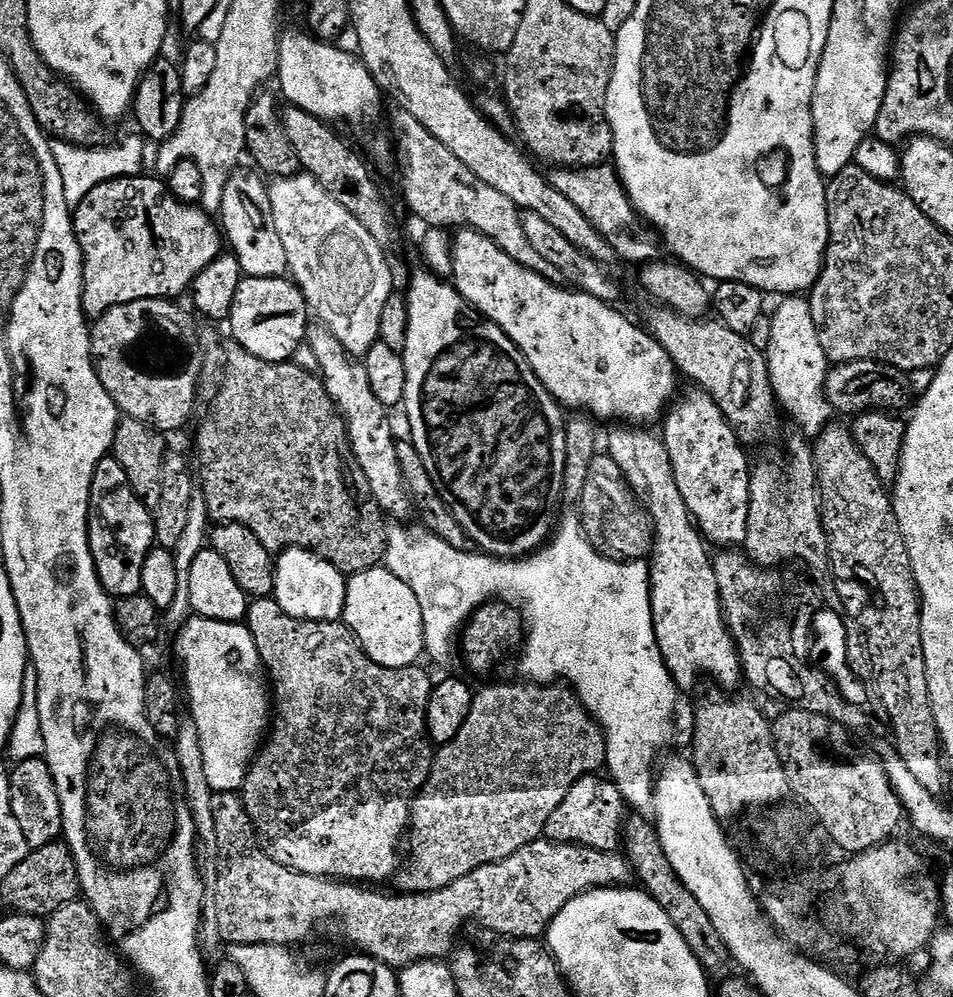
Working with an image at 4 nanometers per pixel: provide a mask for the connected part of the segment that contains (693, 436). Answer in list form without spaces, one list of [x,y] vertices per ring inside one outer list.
[[[691,390],[667,409],[663,417],[662,435],[666,450],[670,450],[670,458],[674,466],[674,478],[678,478],[678,490],[682,490],[682,498],[686,498],[686,506],[690,510],[693,521],[700,529],[700,535],[709,545],[721,544],[724,550],[732,550],[743,545],[746,538],[746,522],[750,514],[750,460],[745,445],[736,436],[736,429],[729,424],[722,410],[714,402],[714,398],[703,390]]]

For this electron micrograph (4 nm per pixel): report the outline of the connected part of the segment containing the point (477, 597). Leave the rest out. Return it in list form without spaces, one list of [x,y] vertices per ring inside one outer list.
[[[576,514],[565,518],[564,525],[561,528],[559,525],[547,547],[527,558],[501,558],[476,550],[456,549],[430,531],[411,532],[404,528],[408,526],[396,527],[400,528],[393,527],[389,531],[383,563],[414,590],[414,598],[418,598],[418,606],[422,606],[427,659],[446,663],[452,655],[457,655],[458,637],[476,609],[497,598],[511,602],[522,613],[526,625],[521,674],[537,684],[567,682],[571,685],[604,729],[604,740],[608,743],[606,772],[612,783],[620,787],[625,801],[651,801],[658,781],[656,759],[663,748],[671,746],[672,735],[676,732],[672,719],[676,716],[678,689],[656,641],[649,565],[611,560],[598,552],[588,538],[581,517]]]

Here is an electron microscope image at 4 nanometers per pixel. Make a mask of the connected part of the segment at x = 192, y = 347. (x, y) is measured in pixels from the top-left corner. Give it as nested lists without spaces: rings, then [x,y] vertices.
[[[139,300],[126,302],[106,310],[91,325],[92,362],[96,373],[106,386],[106,394],[127,419],[149,424],[158,432],[171,434],[188,424],[196,408],[196,391],[200,388],[200,376],[205,375],[205,352],[201,348],[201,333],[192,321],[191,311],[183,312],[179,303],[172,300]]]

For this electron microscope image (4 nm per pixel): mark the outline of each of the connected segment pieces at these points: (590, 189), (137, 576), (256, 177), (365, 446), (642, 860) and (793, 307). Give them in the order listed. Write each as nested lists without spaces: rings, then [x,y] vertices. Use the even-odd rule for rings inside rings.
[[[611,163],[596,164],[592,168],[557,167],[553,172],[556,173],[551,173],[550,179],[554,190],[558,190],[558,194],[566,194],[566,198],[570,198],[570,202],[574,202],[574,206],[586,214],[586,222],[590,222],[590,226],[594,226],[594,230],[598,230],[598,234],[602,234],[602,238],[614,246],[621,261],[629,260],[636,266],[643,266],[661,259],[662,241],[659,232],[636,215],[628,191],[624,189],[624,183]]]
[[[109,454],[98,462],[92,479],[92,493],[88,503],[88,545],[94,558],[94,566],[102,586],[113,598],[141,595],[142,565],[146,562],[146,554],[152,551],[156,544],[154,530],[154,512],[147,508],[134,494],[134,486],[130,486],[130,478],[126,478],[126,470],[116,461],[116,457]]]
[[[244,171],[233,172],[226,186],[226,194],[218,213],[222,221],[223,235],[227,243],[228,240],[232,243],[232,248],[236,251],[237,258],[240,259],[239,271],[244,276],[287,277],[289,269],[286,246],[282,246],[282,238],[278,238],[278,226],[274,226],[268,184],[259,171]]]
[[[329,334],[314,336],[311,337],[310,343],[320,363],[319,375],[348,425],[348,441],[352,444],[357,465],[362,474],[366,474],[366,482],[370,482],[370,490],[380,509],[389,517],[397,516],[400,519],[397,521],[407,521],[404,519],[414,512],[414,501],[400,469],[396,449],[398,436],[392,433],[392,424],[388,421],[389,409],[384,408],[374,395],[363,363],[346,352],[339,344],[338,338]]]
[[[651,819],[649,820],[636,820],[633,824],[631,821],[626,828],[626,848],[628,844],[626,855],[632,862],[635,877],[641,880],[639,883],[648,895],[653,896],[664,907],[670,922],[674,922],[674,926],[682,934],[686,946],[690,946],[690,950],[698,958],[705,973],[713,981],[723,981],[731,973],[728,971],[734,968],[732,952],[726,946],[726,942],[722,942],[722,934],[718,934],[718,930],[714,930],[714,922],[710,918],[710,914],[706,914],[706,910],[702,910],[702,906],[698,906],[698,898],[694,898],[694,894],[690,894],[690,890],[686,890],[686,886],[678,878],[674,866],[670,866],[668,855],[660,841],[657,825]]]
[[[788,296],[783,300],[770,322],[770,338],[766,347],[772,389],[777,403],[783,409],[785,407],[798,424],[801,435],[815,440],[834,418],[833,408],[824,391],[830,361],[821,348],[811,303],[802,296]]]

